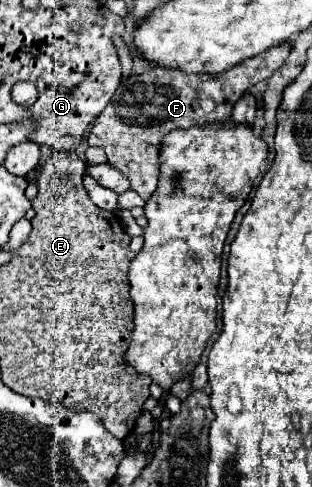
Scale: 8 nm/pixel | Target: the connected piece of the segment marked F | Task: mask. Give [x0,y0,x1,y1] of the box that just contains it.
[88,43,292,201]

